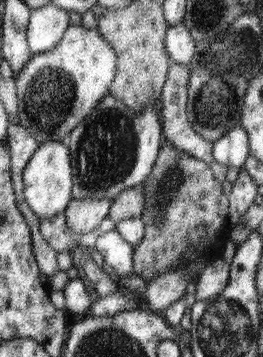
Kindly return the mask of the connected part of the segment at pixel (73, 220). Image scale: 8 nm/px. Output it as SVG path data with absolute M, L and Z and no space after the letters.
M73 198L63 215L66 226L74 234L88 234L108 216L112 200L109 198Z

